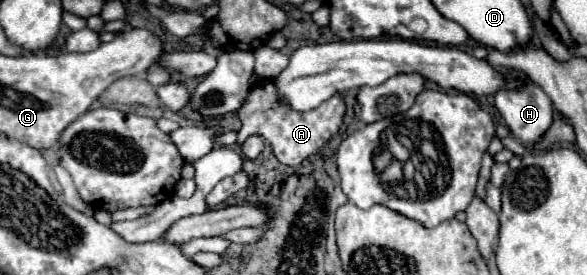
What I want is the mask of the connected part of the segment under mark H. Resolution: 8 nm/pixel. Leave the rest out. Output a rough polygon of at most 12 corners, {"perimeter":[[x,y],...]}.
{"perimeter":[[531,81],[497,91],[511,135],[535,147],[553,123],[551,99]]}

